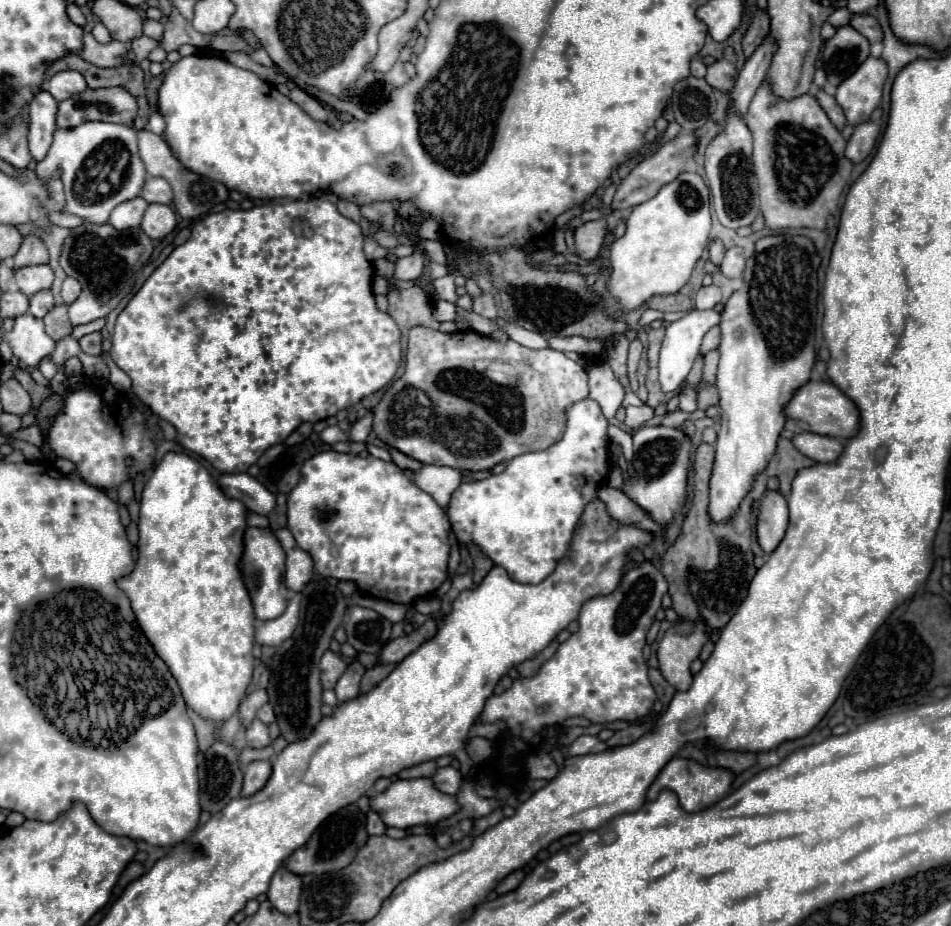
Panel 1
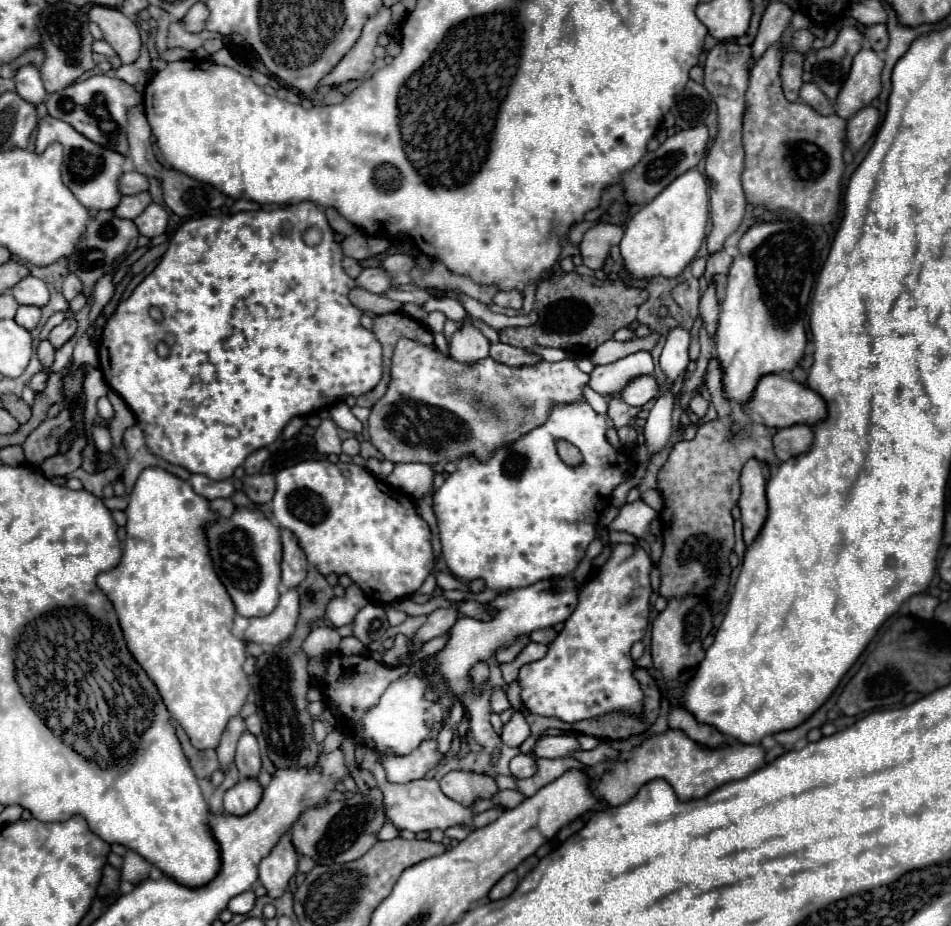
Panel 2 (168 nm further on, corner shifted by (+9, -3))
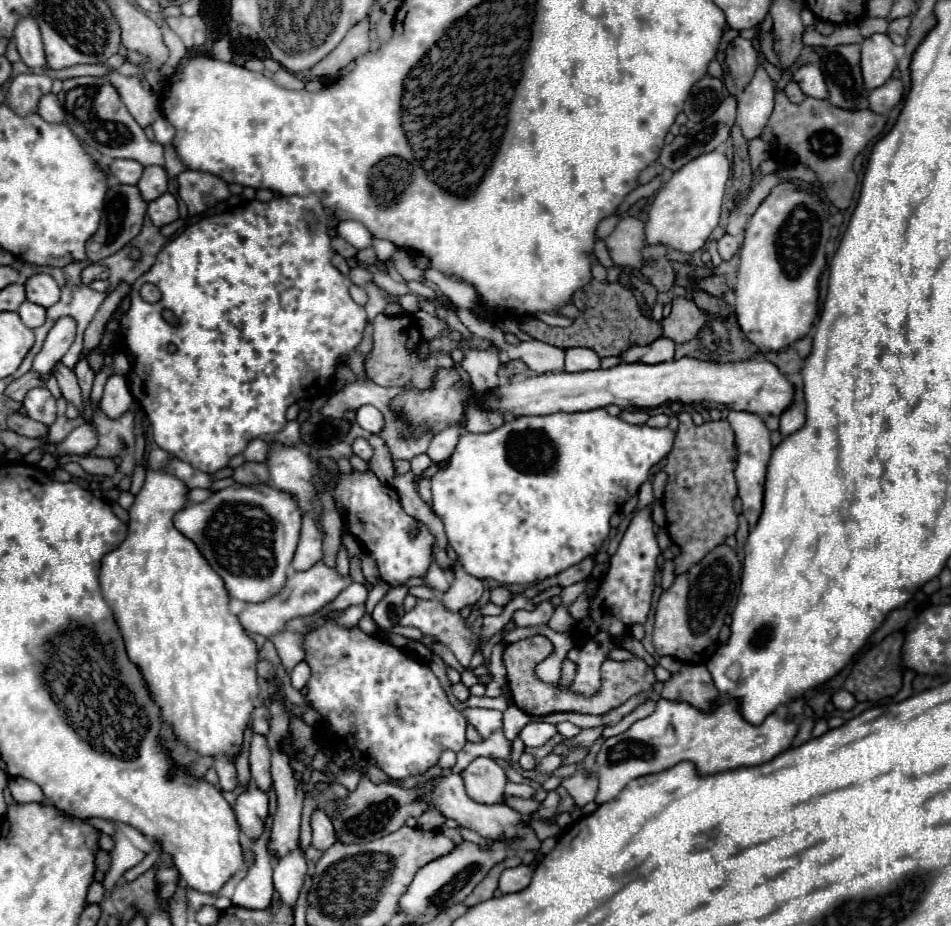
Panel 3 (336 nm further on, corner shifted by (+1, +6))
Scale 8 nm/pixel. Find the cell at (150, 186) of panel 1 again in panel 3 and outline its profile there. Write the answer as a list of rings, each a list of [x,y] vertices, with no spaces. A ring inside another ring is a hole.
[[[112,160],[108,164],[108,172],[120,182],[120,184],[138,184],[140,174],[144,172],[144,166],[136,160]]]

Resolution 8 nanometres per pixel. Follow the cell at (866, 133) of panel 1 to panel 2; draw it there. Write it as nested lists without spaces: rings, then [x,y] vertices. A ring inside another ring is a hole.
[[[864,107],[846,125],[846,143],[852,149],[860,149],[876,131],[878,111],[874,107]]]

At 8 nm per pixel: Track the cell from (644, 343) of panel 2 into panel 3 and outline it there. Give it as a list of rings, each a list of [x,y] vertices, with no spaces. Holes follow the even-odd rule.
[[[674,298],[672,312],[662,320],[662,330],[666,338],[672,338],[676,344],[690,342],[698,332],[710,324],[710,316],[702,312],[692,300]]]

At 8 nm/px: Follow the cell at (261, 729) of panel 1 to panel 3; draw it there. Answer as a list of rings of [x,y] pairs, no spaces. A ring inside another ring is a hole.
[[[254,734],[252,742],[250,742],[250,772],[252,772],[254,784],[260,790],[270,792],[270,788],[272,788],[272,778],[270,778],[270,750],[268,750],[266,738],[260,736],[260,734]]]

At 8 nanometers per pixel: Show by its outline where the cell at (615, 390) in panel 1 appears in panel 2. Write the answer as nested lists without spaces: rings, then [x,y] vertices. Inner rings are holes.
[[[638,351],[610,365],[598,365],[590,373],[590,387],[602,397],[612,397],[622,391],[632,379],[640,375],[652,375],[654,363],[648,351]]]

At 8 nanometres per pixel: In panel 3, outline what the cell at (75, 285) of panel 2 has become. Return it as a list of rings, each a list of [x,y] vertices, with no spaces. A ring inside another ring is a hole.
[[[90,264],[84,268],[84,274],[82,274],[84,284],[90,284],[94,280],[106,280],[106,278],[108,278],[108,268],[102,264]]]

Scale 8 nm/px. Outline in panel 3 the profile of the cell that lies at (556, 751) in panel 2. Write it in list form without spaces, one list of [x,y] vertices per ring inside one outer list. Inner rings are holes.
[[[532,722],[532,724],[526,724],[520,730],[520,738],[522,738],[522,742],[526,746],[542,746],[554,734],[556,734],[556,726],[554,724],[546,724],[546,722]]]

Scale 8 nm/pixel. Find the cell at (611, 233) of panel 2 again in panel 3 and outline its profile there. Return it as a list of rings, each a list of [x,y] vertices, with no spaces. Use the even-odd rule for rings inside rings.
[[[624,216],[616,230],[606,238],[608,252],[618,266],[640,268],[642,266],[642,248],[646,244],[644,222],[632,216]]]

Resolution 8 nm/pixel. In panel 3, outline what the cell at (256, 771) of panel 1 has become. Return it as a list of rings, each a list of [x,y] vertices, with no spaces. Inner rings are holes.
[[[254,782],[238,796],[234,806],[238,824],[248,840],[256,842],[264,832],[264,822],[268,818],[268,796]]]

